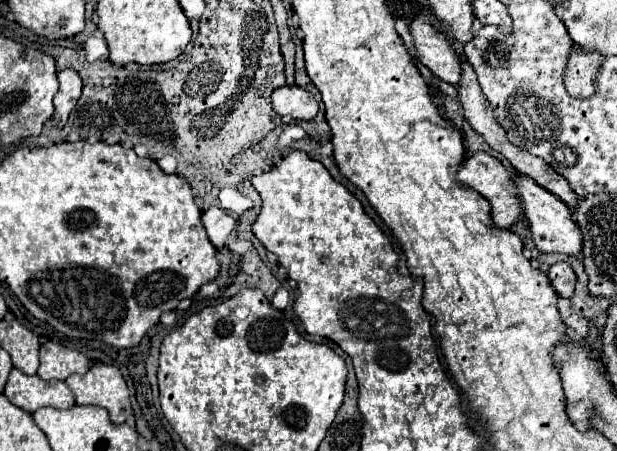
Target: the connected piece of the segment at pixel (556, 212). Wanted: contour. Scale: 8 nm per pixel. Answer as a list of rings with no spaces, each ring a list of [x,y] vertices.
[[[515,174],[513,184],[517,190],[517,198],[521,200],[523,212],[529,220],[529,228],[531,228],[537,250],[541,250],[541,252],[563,252],[563,254],[575,254],[577,256],[581,252],[581,232],[579,232],[577,224],[571,220],[569,206],[563,200],[559,200],[555,194],[551,194],[549,190],[539,186],[529,176]]]

